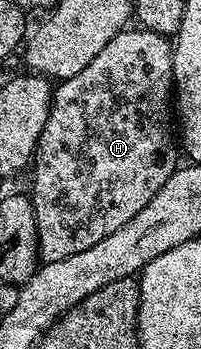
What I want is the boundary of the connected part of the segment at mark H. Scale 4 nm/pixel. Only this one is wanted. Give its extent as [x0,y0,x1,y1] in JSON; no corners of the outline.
[28,27,180,262]

